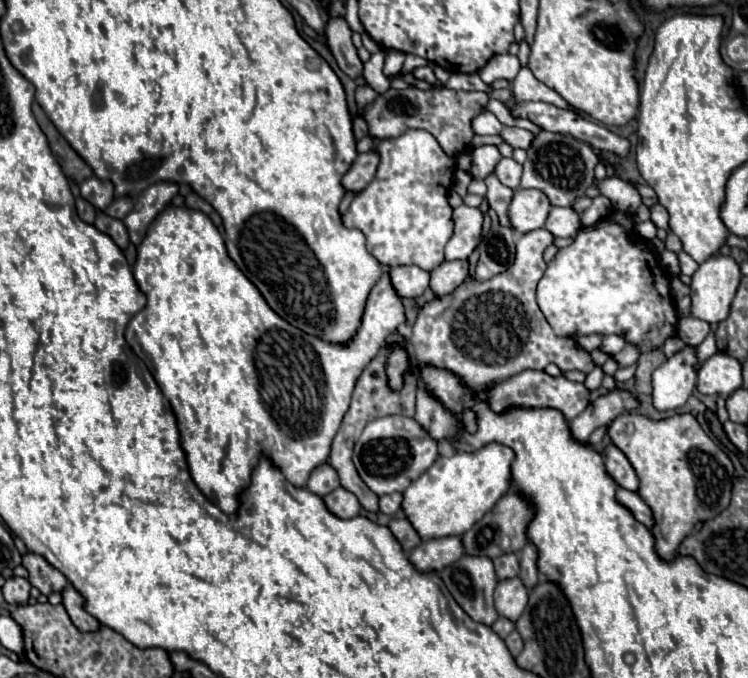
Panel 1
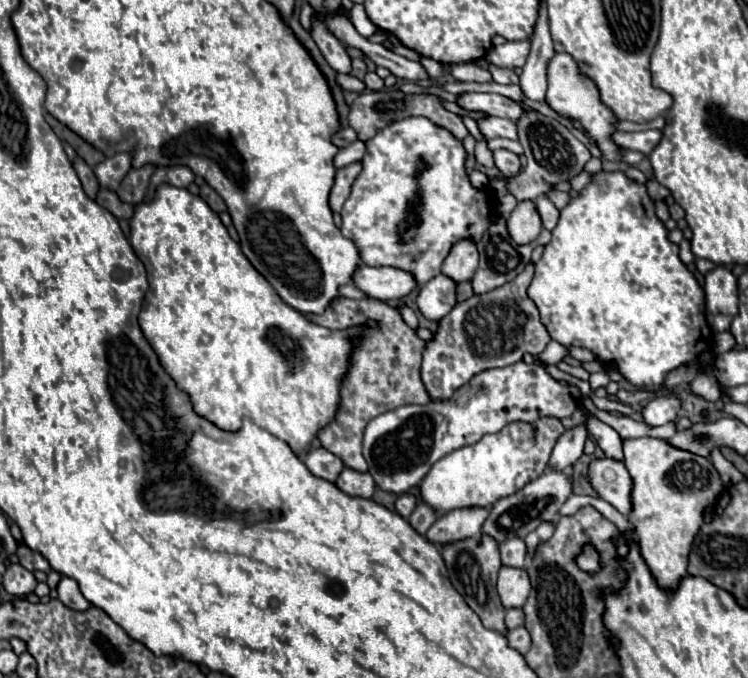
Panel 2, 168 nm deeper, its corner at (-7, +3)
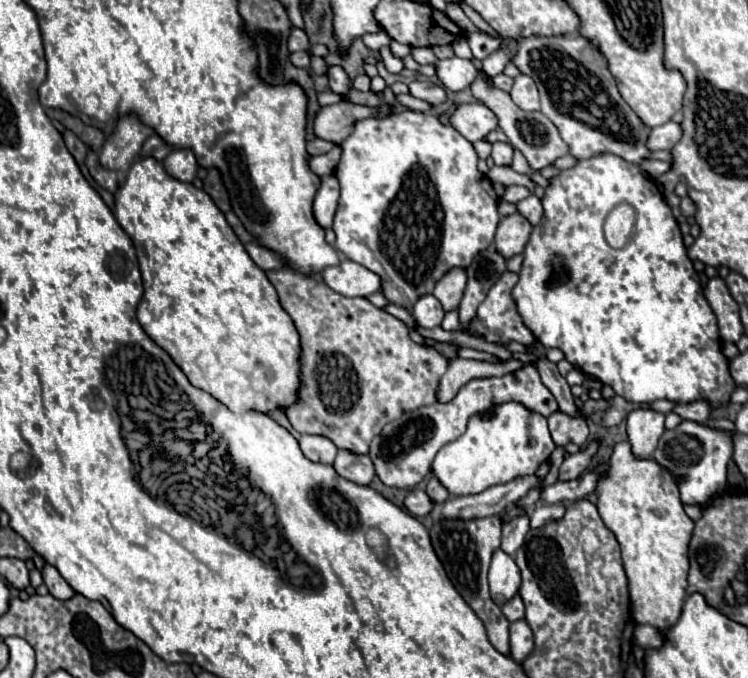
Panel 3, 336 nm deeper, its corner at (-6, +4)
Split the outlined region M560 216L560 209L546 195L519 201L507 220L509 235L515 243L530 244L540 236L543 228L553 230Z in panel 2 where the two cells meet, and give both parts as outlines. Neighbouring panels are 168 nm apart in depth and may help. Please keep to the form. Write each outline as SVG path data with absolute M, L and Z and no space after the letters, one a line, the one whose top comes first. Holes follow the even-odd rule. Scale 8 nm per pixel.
M540 195L540 198L535 198L534 200L536 201L539 215L541 215L544 229L548 229L548 231L553 230L553 228L557 226L557 223L559 223L559 218L561 216L560 209L557 209L546 195Z
M535 200L519 201L509 215L507 224L509 235L519 244L532 243L544 228Z

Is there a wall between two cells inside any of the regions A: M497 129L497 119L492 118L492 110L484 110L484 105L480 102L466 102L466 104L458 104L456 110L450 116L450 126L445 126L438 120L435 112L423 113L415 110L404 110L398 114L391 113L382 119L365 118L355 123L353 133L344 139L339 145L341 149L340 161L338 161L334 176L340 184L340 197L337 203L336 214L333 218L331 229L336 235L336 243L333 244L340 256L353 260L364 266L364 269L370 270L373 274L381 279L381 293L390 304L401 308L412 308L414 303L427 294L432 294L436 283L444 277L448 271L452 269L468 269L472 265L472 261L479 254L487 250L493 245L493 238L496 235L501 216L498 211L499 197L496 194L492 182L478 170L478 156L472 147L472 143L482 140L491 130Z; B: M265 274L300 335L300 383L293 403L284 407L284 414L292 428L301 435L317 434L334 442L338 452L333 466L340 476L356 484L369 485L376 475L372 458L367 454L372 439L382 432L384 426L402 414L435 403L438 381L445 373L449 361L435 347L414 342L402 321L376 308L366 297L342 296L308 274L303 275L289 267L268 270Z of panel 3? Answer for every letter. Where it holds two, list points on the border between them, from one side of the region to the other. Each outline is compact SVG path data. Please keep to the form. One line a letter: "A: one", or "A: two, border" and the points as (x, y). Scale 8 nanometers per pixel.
A: two, border (449, 126), (460, 134), (471, 143)
B: two, border (338, 449), (350, 449), (357, 453), (366, 454)

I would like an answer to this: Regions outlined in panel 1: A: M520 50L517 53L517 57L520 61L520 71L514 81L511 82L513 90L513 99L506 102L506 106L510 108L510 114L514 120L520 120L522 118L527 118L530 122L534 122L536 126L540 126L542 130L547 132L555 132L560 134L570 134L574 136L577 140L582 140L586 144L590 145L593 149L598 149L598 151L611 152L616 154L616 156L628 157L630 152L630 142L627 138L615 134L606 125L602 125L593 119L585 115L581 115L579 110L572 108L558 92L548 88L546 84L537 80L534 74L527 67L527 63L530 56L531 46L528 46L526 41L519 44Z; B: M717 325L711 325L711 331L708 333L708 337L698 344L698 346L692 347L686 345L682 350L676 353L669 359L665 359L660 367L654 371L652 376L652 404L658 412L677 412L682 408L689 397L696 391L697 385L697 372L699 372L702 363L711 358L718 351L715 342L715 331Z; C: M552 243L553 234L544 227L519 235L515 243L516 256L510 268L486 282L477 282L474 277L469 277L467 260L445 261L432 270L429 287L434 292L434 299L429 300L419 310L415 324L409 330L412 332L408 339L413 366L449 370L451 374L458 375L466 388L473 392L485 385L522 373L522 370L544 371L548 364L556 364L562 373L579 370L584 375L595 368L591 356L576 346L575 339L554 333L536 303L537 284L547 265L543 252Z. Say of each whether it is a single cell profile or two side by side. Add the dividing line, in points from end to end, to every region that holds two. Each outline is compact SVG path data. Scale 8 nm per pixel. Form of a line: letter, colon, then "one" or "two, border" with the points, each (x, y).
A: two, border (513, 99), (515, 98), (518, 101), (546, 101), (560, 108), (571, 109), (580, 115)
B: two, border (694, 347), (695, 362), (692, 367), (696, 373)
C: two, border (468, 277), (450, 293), (434, 298)

